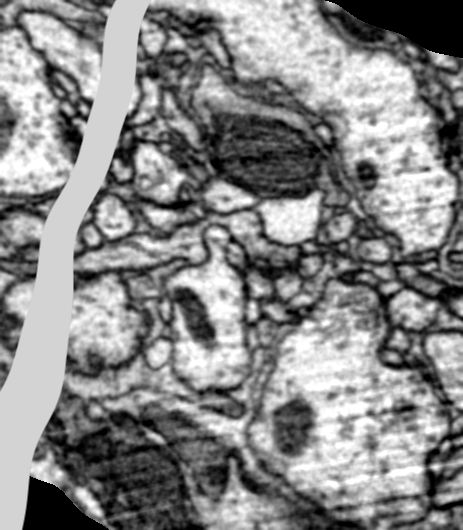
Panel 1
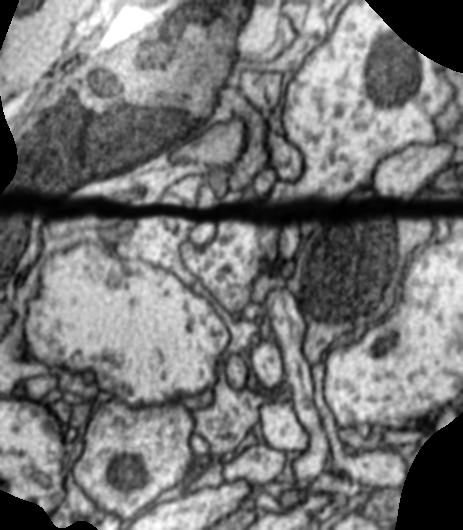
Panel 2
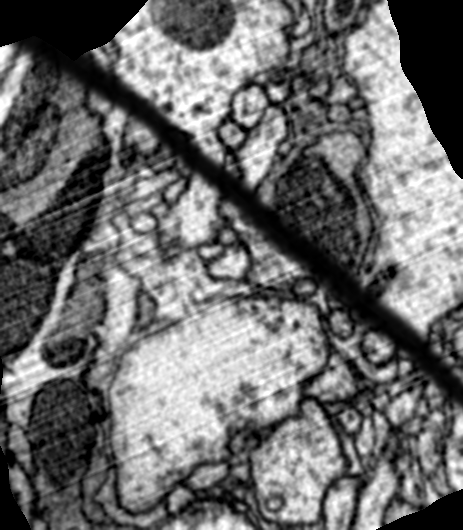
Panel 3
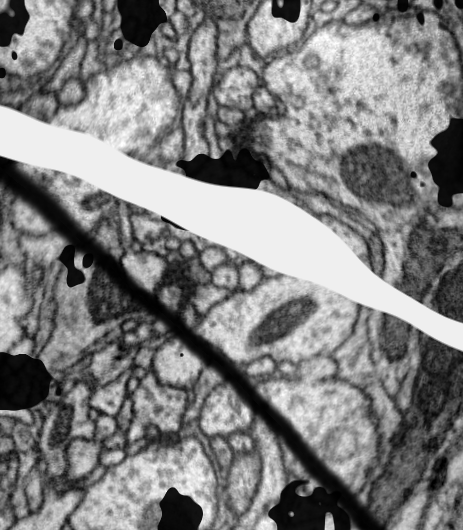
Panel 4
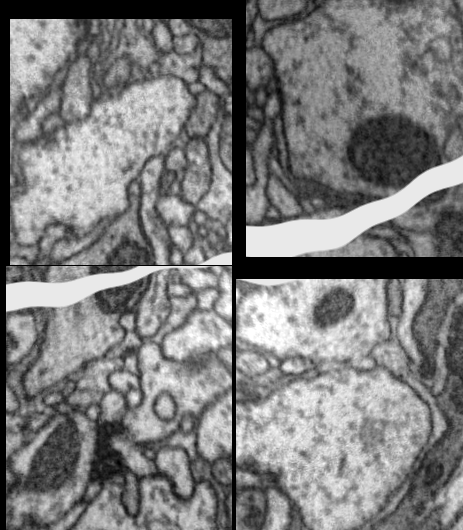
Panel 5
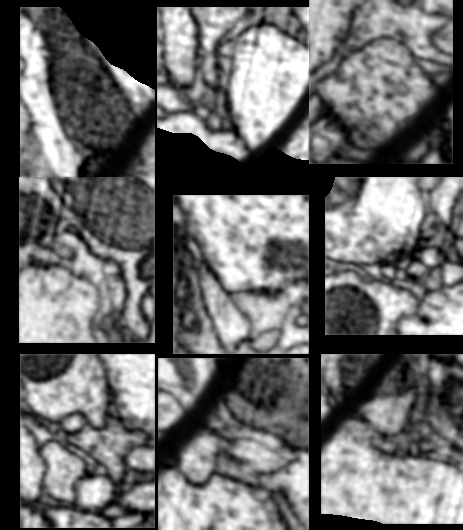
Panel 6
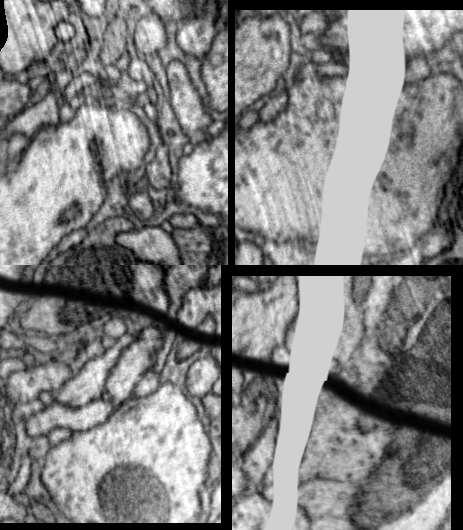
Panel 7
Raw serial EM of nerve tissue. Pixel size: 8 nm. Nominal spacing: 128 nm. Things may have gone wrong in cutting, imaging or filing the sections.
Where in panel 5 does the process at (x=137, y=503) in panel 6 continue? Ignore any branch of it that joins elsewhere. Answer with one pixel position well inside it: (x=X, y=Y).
(x=172, y=209)

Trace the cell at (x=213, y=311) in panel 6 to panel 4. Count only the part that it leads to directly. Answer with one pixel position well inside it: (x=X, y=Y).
(x=179, y=361)

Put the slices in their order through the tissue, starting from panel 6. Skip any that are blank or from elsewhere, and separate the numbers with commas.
6, 2, 3, 7, 1, 4, 5

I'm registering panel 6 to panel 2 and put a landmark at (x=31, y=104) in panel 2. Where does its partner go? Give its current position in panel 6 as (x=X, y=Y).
(x=146, y=94)

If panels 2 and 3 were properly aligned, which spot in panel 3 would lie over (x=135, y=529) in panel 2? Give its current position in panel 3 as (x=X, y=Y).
(x=355, y=521)

